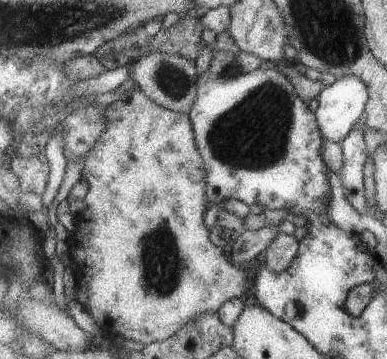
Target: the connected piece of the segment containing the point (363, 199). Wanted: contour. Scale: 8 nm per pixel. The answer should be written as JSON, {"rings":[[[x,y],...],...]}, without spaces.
{"rings":[[[366,126],[356,127],[342,142],[345,161],[344,167],[339,172],[346,198],[360,214],[366,214],[370,207],[366,173],[364,173],[366,161],[368,161],[368,143],[364,139],[364,129]]]}

